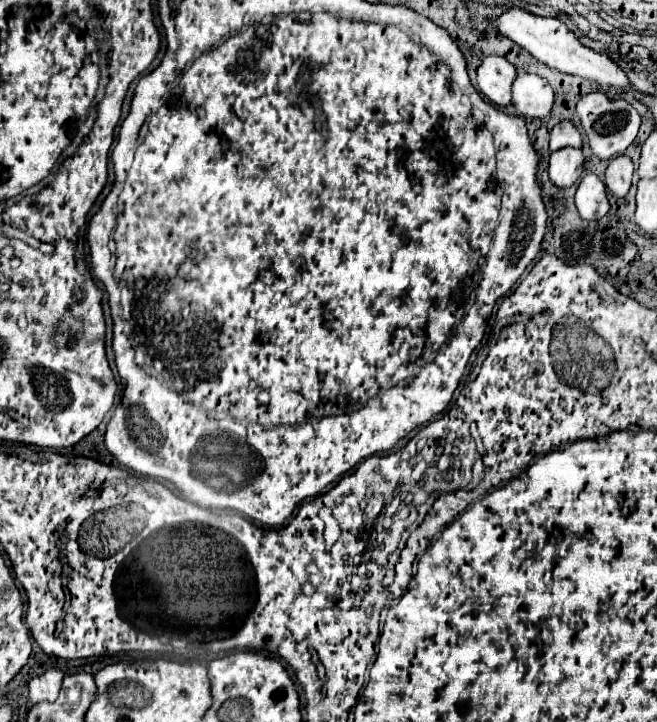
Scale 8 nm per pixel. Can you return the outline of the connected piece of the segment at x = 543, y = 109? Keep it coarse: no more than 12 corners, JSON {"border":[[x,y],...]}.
{"border":[[518,72],[512,106],[520,116],[544,118],[554,104],[552,86]]}

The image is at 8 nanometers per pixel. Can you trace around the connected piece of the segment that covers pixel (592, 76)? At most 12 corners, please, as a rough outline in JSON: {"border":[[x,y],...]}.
{"border":[[514,8],[492,22],[564,74],[628,90],[606,54],[582,46],[562,20]]}

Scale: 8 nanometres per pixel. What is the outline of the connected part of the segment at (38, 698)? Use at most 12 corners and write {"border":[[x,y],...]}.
{"border":[[46,670],[30,682],[30,702],[58,698],[64,674]]}

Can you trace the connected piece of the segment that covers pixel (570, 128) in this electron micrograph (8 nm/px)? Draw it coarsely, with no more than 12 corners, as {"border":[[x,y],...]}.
{"border":[[570,120],[550,132],[550,150],[560,144],[582,148],[582,134]]}

